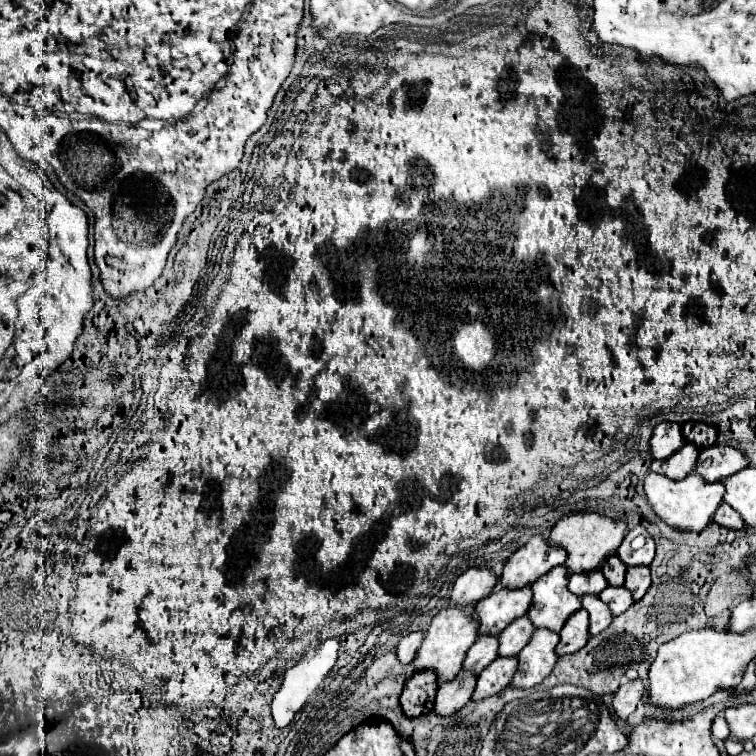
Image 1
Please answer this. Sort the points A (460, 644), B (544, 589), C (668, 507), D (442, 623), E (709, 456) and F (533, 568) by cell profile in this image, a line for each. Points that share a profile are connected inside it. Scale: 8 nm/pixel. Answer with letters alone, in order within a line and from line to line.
A D
B
C
E
F

